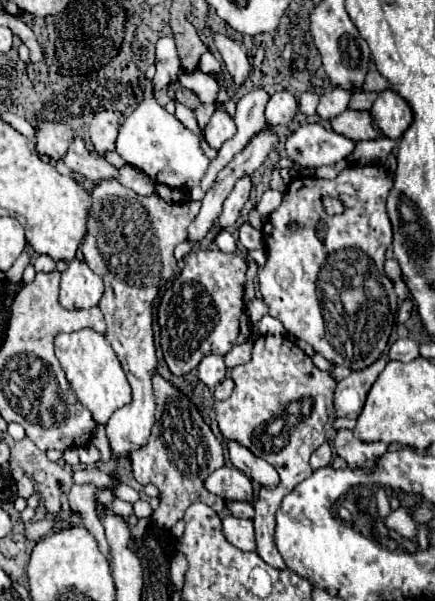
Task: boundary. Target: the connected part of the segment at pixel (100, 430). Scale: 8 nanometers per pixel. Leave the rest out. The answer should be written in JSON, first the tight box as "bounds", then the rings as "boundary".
{"bounds":[91,424,111,461],"boundary":[[[98,424],[93,433],[91,442],[98,448],[101,454],[100,461],[107,461],[111,457],[110,445],[106,435],[104,424]]]}

